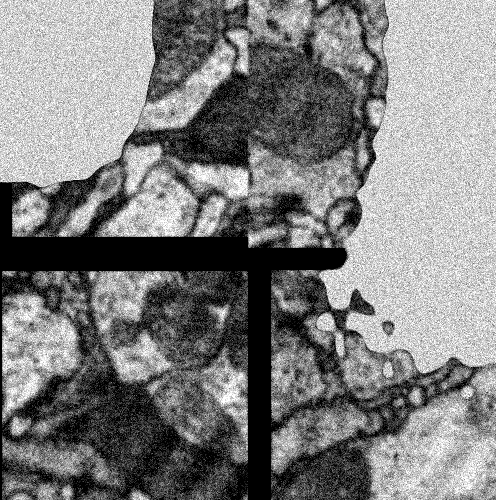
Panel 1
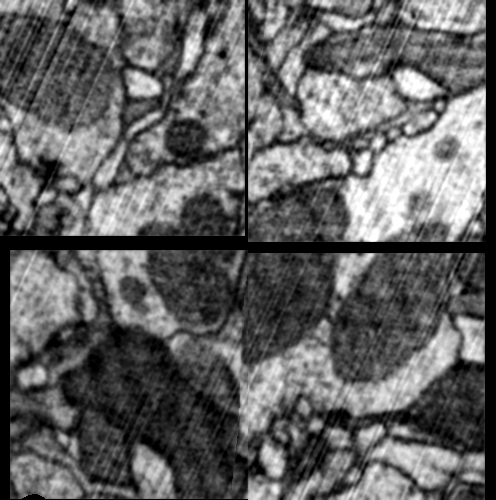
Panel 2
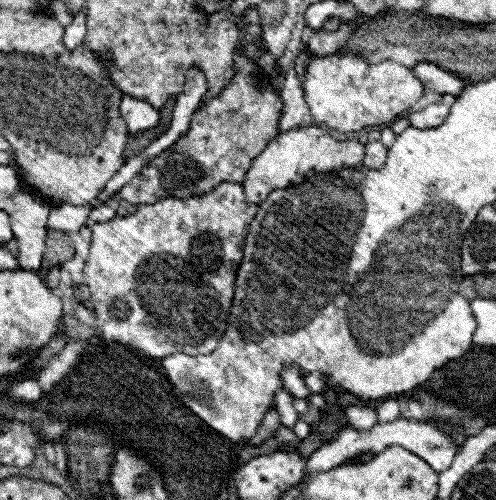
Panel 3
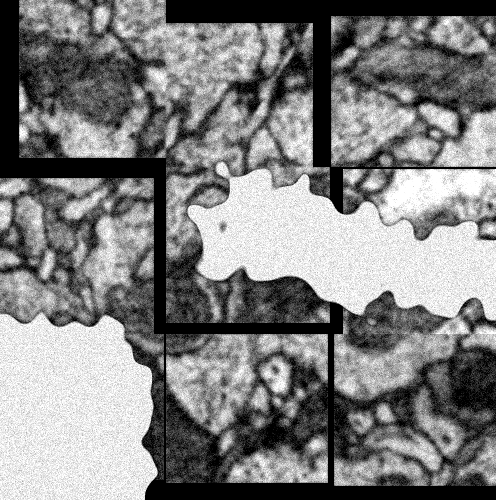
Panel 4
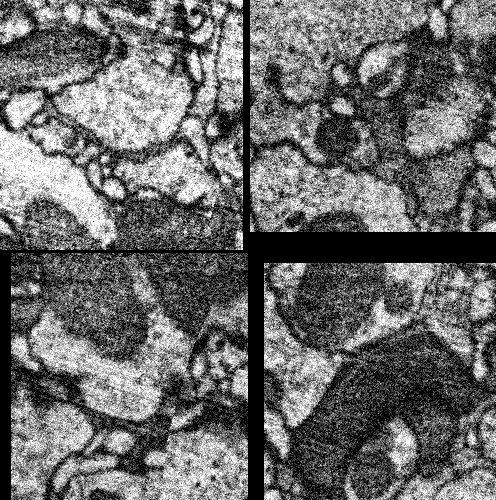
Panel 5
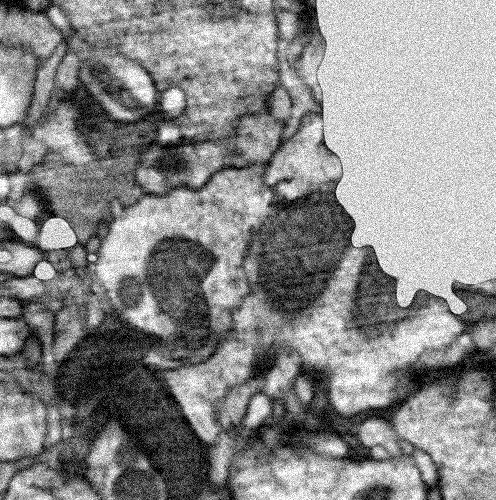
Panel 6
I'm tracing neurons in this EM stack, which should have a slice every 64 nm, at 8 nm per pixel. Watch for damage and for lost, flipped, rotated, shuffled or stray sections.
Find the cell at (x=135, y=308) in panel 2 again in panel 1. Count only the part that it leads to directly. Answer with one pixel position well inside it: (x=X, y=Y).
(x=160, y=303)

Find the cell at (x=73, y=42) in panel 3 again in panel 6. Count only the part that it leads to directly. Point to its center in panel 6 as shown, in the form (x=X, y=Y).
(x=67, y=75)

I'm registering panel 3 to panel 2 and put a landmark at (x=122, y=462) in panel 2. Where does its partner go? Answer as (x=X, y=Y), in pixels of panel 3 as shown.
(x=111, y=483)

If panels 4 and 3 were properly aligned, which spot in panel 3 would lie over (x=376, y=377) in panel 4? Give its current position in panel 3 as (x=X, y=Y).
(x=384, y=376)

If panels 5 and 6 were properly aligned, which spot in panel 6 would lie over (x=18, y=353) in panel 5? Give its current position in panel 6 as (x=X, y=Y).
(x=470, y=345)

